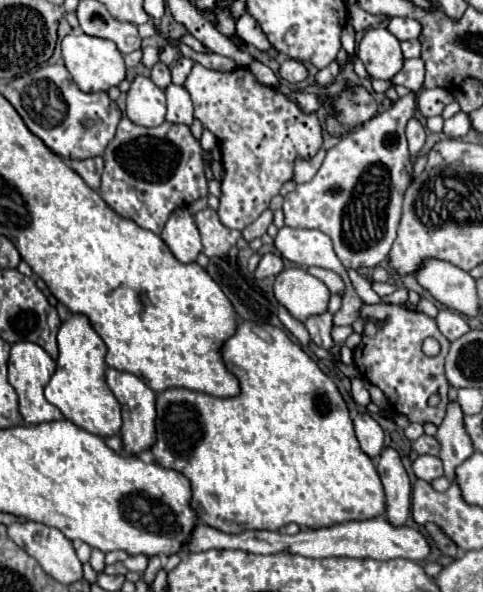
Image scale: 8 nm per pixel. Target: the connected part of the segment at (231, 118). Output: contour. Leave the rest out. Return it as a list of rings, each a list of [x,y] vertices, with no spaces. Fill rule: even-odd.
[[[194,64],[190,76],[184,82],[184,88],[192,96],[194,116],[202,122],[206,130],[216,134],[222,152],[224,178],[222,178],[222,194],[218,206],[220,222],[228,228],[244,230],[270,206],[270,200],[280,192],[282,184],[294,178],[294,162],[298,158],[310,160],[320,150],[322,126],[318,122],[318,116],[316,112],[304,114],[294,100],[290,100],[276,88],[260,84],[248,66],[238,66],[230,72],[218,72],[218,70],[208,70],[202,64]]]

